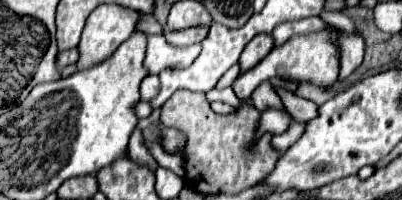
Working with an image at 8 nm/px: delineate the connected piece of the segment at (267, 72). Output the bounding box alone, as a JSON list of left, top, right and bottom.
[232,32,338,98]

